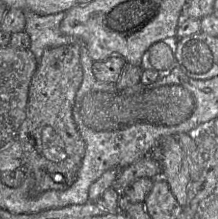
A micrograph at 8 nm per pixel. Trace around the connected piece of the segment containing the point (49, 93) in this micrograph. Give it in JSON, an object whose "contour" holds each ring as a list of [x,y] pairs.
{"contour":[[[67,44],[47,48],[37,60],[37,69],[29,87],[26,117],[16,137],[24,150],[24,165],[22,168],[29,171],[34,178],[32,195],[48,190],[67,189],[76,180],[74,176],[79,173],[86,150],[85,142],[73,118],[73,105],[76,93],[83,80],[79,46]]]}

